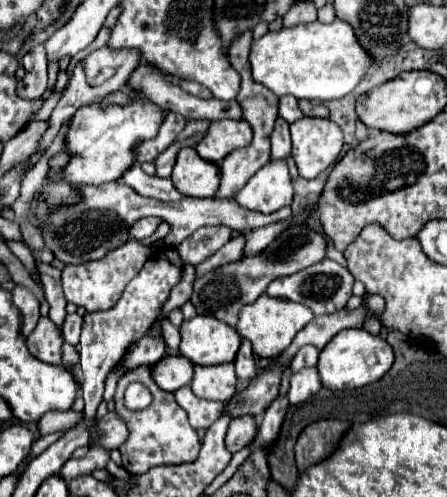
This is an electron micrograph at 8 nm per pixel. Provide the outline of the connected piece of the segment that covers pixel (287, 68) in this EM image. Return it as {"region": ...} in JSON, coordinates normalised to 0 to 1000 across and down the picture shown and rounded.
{"region":[[[756,36],[738,48],[707,40],[685,52],[595,64],[586,76],[564,85],[555,121],[568,165],[591,169],[617,193],[649,189],[667,201],[680,197],[707,205],[756,201],[783,189],[832,133],[832,117],[801,89],[787,52]]]}

